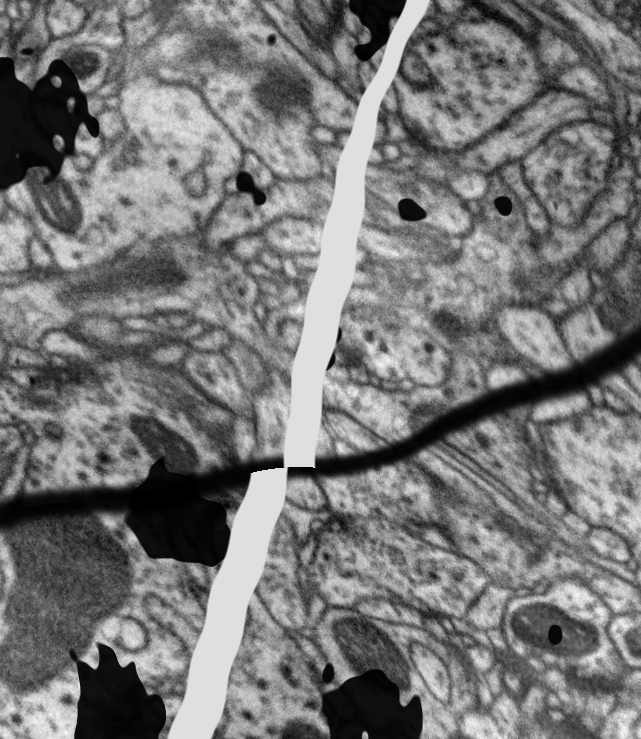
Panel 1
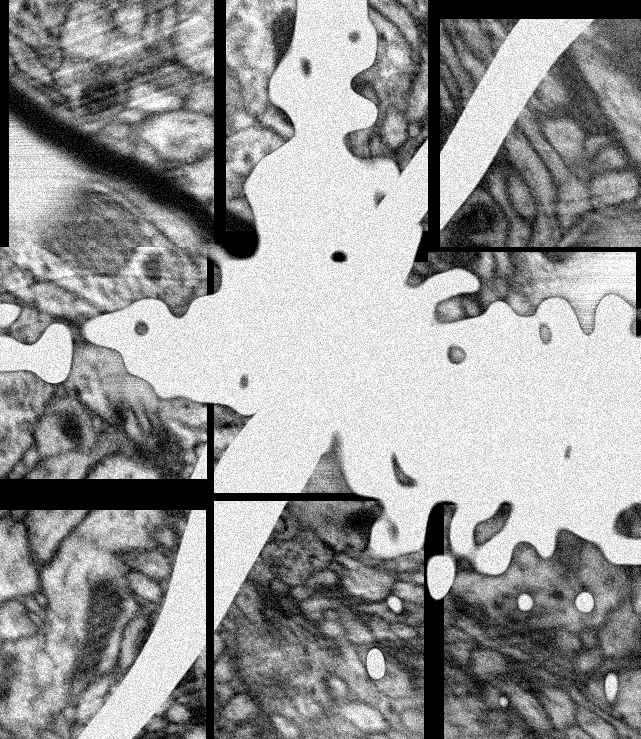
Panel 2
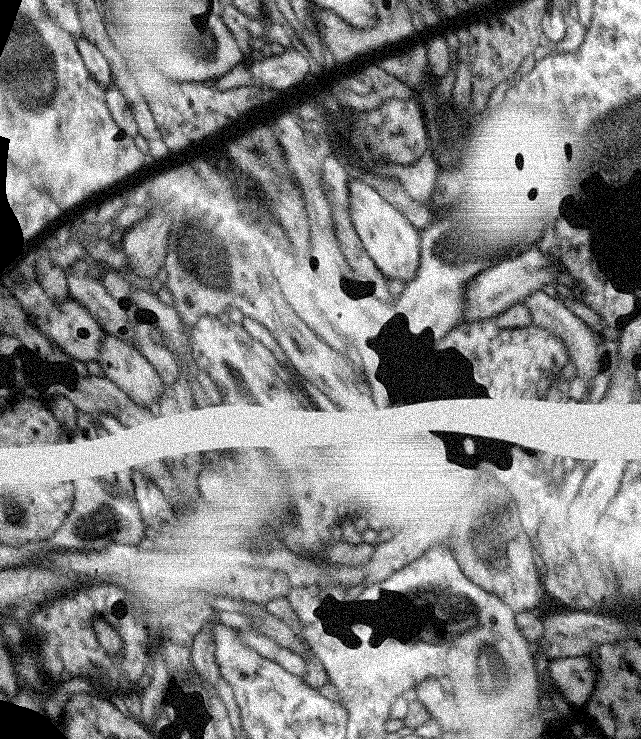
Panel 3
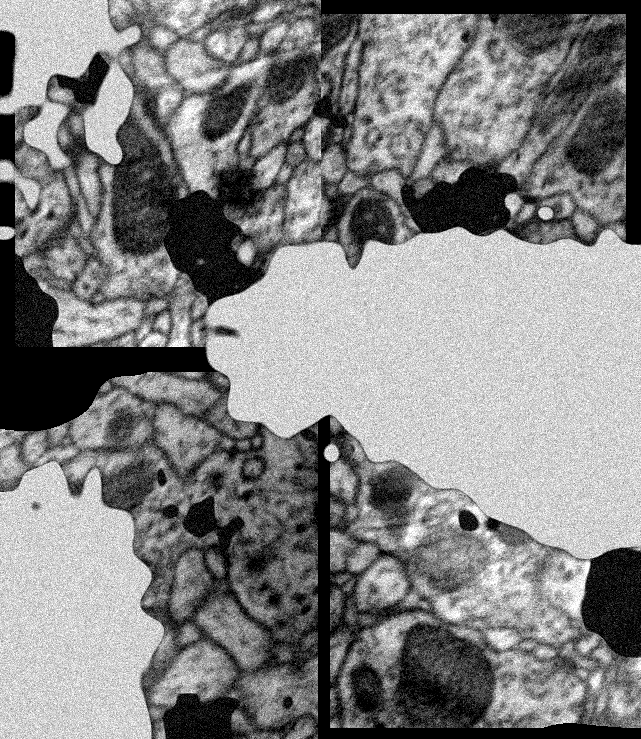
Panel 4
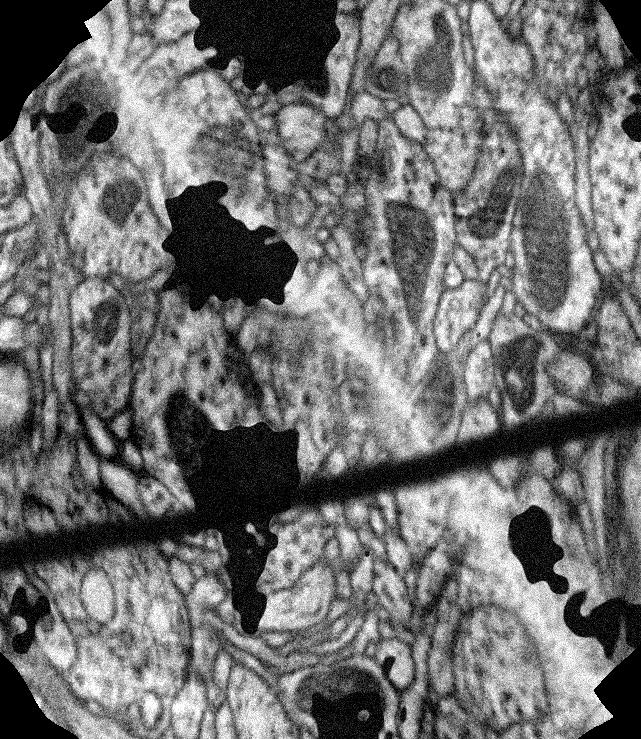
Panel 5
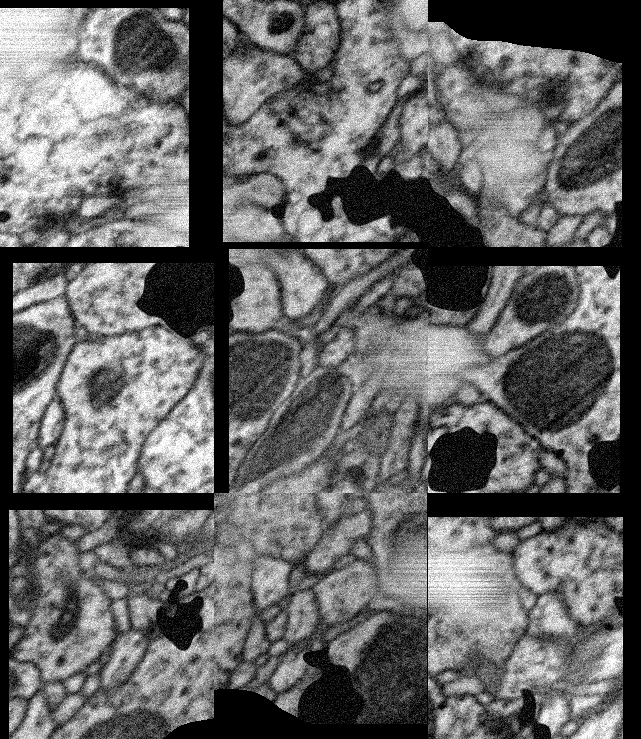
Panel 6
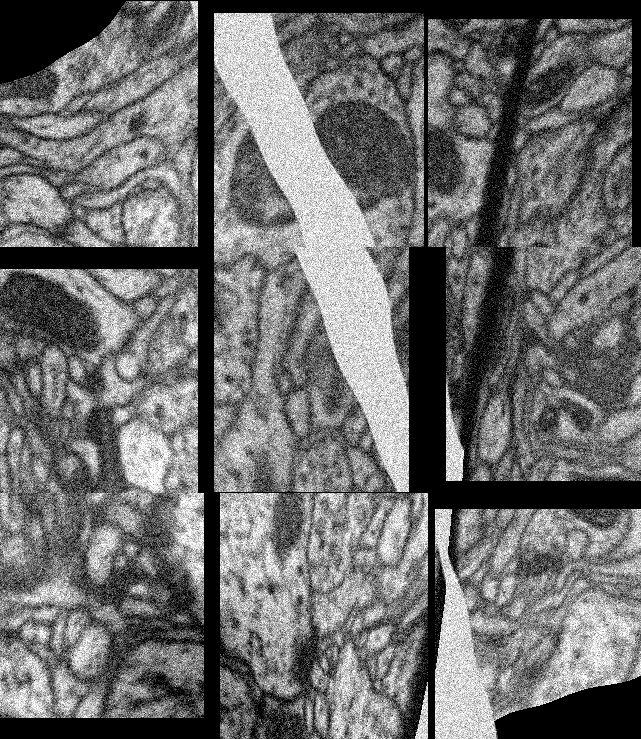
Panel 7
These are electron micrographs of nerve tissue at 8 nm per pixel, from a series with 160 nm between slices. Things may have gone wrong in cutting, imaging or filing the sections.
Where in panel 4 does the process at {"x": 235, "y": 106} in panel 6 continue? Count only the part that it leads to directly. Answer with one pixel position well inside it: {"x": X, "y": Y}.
{"x": 188, "y": 442}

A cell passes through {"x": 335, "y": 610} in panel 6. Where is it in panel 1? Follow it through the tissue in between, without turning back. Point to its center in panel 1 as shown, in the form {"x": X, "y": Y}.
{"x": 534, "y": 333}

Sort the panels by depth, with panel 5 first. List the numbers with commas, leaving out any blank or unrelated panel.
5, 2, 7, 3, 1, 4, 6

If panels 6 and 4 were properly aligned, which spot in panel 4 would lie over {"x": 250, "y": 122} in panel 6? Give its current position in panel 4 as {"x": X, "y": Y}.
{"x": 196, "y": 496}

